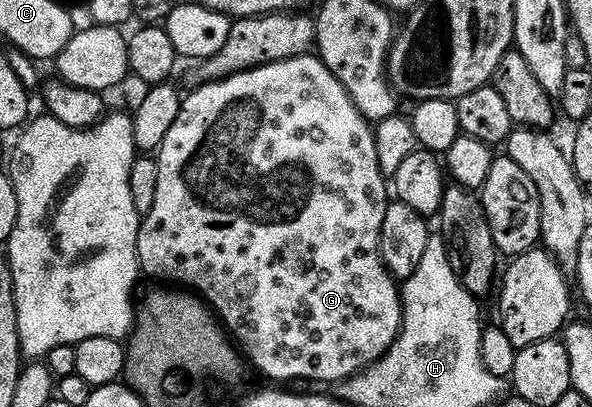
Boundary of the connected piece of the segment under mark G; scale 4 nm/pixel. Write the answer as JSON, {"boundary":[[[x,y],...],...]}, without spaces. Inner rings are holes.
{"boundary":[[[305,54],[279,60],[278,62],[270,62],[269,64],[259,64],[253,68],[245,68],[243,72],[231,72],[229,76],[222,76],[218,80],[200,82],[195,86],[197,88],[189,96],[187,93],[181,99],[178,118],[174,118],[174,126],[170,126],[170,130],[166,130],[166,138],[162,138],[160,147],[155,153],[155,158],[158,162],[158,190],[154,194],[154,206],[150,206],[150,210],[143,213],[140,229],[136,235],[136,262],[139,271],[143,275],[145,272],[148,276],[157,276],[160,279],[157,281],[175,282],[185,289],[195,290],[199,293],[206,301],[208,307],[216,313],[221,325],[226,329],[245,361],[259,375],[261,372],[262,375],[269,376],[272,380],[334,380],[333,382],[341,382],[353,376],[355,372],[362,371],[368,365],[373,364],[375,360],[380,359],[385,350],[392,345],[394,338],[400,333],[400,319],[402,318],[398,280],[389,272],[385,258],[380,255],[380,231],[382,230],[382,220],[386,215],[390,201],[390,188],[386,183],[383,170],[378,166],[378,150],[374,150],[373,125],[356,109],[350,94],[342,86],[342,82],[338,82],[338,78],[334,78],[334,74],[320,61],[319,55],[316,54]]]}

